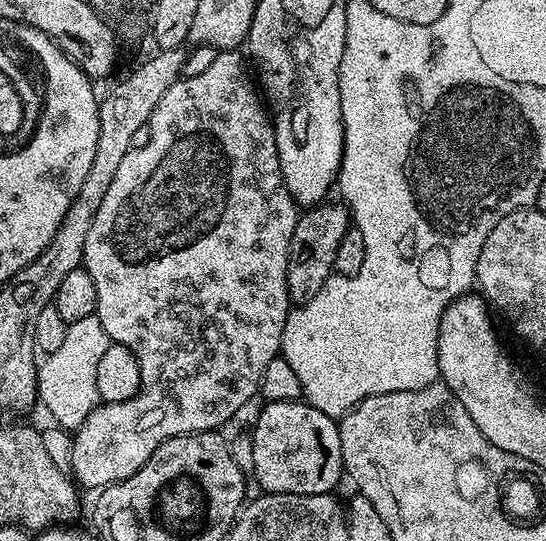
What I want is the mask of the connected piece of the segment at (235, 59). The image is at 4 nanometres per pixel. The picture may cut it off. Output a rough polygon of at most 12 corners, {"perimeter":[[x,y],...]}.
{"perimeter":[[238,50],[168,86],[84,238],[134,476],[259,395],[300,208]]}

